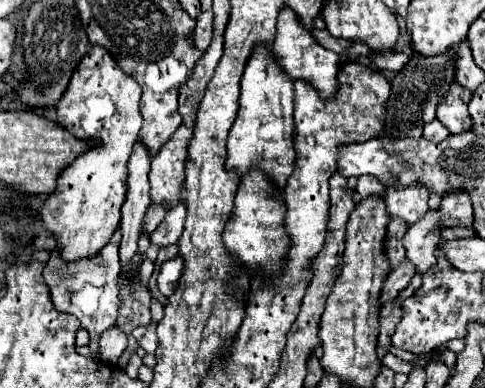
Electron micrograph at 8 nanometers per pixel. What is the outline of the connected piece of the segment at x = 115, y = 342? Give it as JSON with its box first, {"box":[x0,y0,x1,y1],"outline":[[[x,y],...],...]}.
{"box":[100,326,128,366],"outline":[[[112,326],[110,330],[106,330],[106,332],[102,334],[102,340],[100,340],[100,358],[102,358],[104,362],[116,366],[126,348],[128,348],[126,334],[120,332],[118,326]]]}

